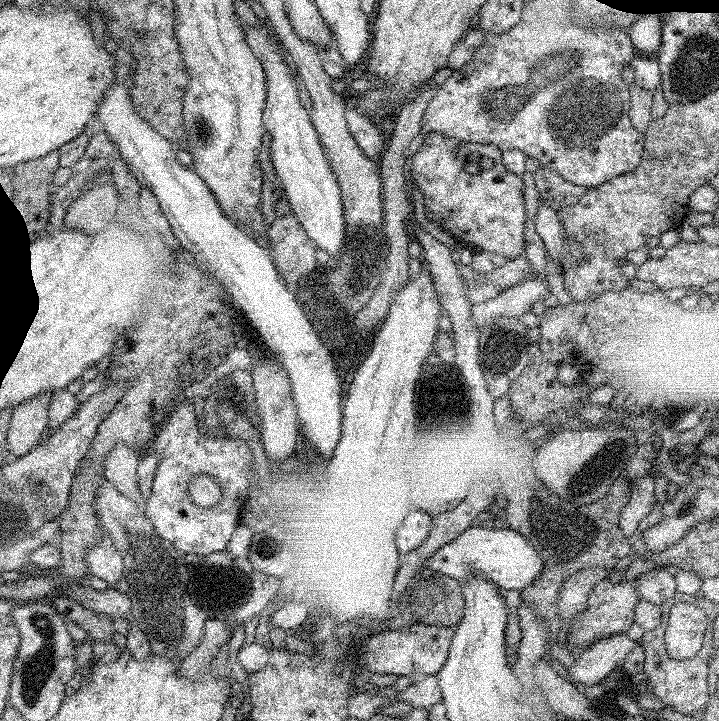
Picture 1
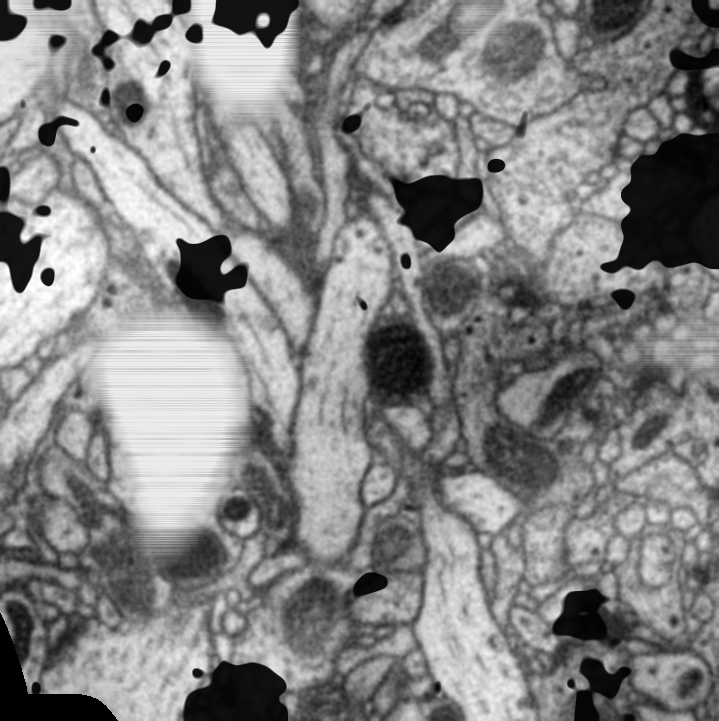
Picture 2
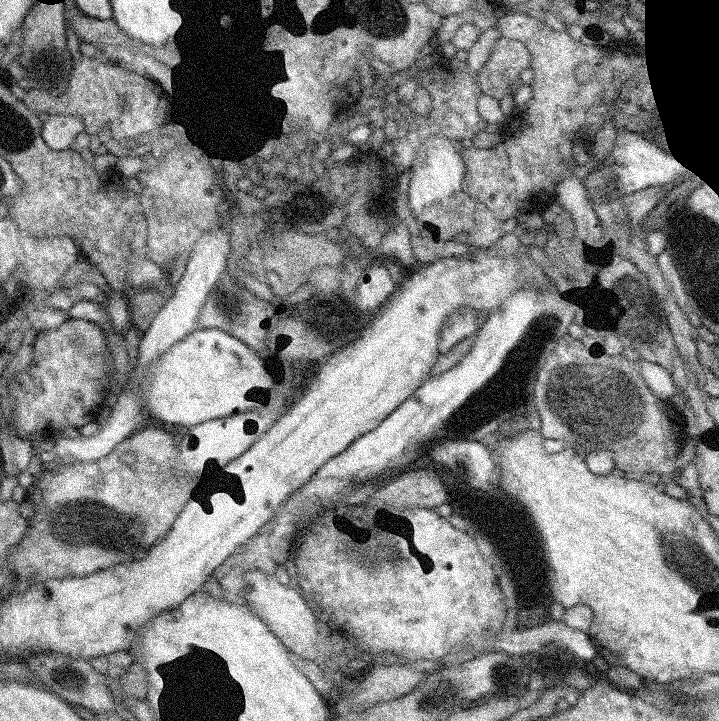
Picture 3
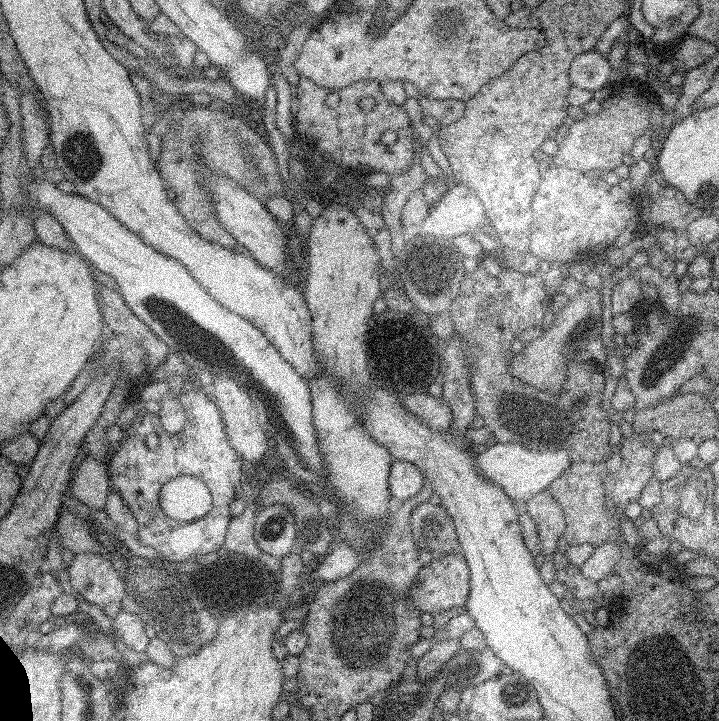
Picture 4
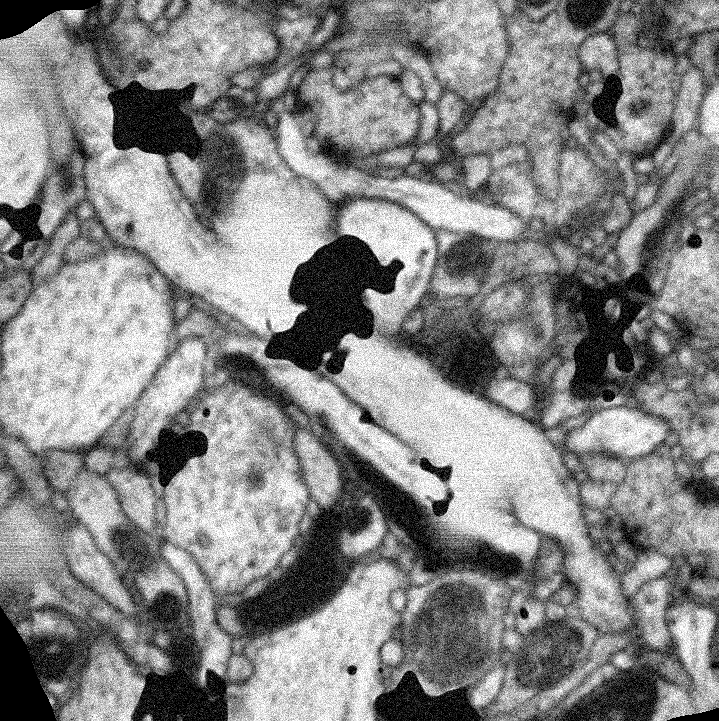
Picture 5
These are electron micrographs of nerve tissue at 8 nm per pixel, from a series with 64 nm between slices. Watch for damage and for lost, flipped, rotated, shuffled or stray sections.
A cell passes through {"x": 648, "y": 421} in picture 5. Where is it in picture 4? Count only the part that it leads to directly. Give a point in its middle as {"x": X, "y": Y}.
{"x": 523, "y": 473}

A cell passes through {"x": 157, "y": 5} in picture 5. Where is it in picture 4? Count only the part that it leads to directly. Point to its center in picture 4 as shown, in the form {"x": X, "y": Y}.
{"x": 143, "y": 0}

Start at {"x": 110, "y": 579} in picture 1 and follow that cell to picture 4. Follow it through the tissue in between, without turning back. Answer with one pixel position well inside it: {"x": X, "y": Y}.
{"x": 95, "y": 577}

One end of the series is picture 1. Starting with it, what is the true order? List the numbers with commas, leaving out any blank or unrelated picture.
1, 2, 4, 5, 3

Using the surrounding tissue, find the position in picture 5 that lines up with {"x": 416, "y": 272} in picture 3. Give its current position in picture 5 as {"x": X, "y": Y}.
{"x": 539, "y": 431}

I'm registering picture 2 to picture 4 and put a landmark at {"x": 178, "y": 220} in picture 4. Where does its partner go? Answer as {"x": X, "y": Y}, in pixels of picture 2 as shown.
{"x": 210, "y": 186}

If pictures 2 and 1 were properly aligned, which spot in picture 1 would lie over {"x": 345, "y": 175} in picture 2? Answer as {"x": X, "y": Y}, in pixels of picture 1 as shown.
{"x": 408, "y": 222}

